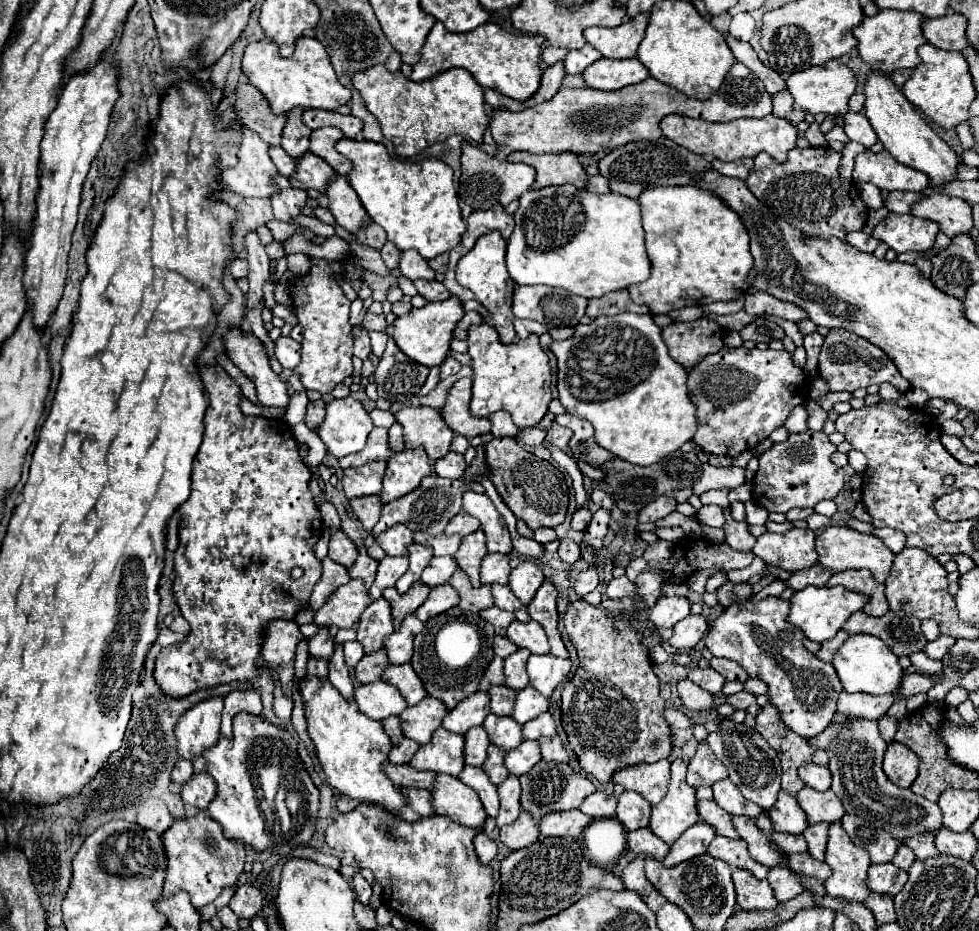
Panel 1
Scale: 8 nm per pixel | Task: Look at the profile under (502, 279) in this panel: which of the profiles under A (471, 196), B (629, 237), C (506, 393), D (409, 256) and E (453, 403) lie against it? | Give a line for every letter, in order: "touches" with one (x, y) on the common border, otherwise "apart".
A: apart
B: touches (506, 266)
C: touches (499, 339)
D: apart
E: apart

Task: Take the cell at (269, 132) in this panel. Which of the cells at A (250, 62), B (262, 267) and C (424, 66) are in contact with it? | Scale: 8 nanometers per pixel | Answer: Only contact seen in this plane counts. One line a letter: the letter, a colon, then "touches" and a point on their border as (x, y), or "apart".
A: touches (265, 100)
B: apart
C: apart

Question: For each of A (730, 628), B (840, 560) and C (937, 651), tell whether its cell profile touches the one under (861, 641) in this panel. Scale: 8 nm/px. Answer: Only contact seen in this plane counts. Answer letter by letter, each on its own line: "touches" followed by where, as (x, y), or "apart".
A: touches (837, 676)
B: apart
C: apart

